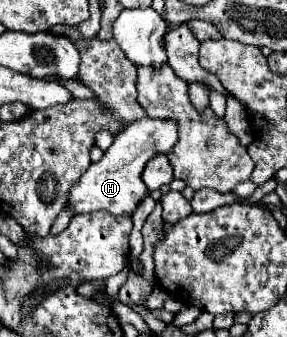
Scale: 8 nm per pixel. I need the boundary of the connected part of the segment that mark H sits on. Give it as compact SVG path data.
M138 119L130 123L126 129L114 137L114 143L104 151L104 157L98 163L92 163L88 171L78 179L78 183L70 189L70 199L66 207L72 215L92 213L92 211L108 211L112 215L134 213L140 199L148 195L146 185L142 183L144 165L158 153L168 153L178 141L178 123L172 119Z

